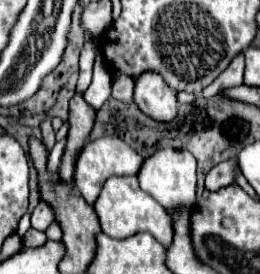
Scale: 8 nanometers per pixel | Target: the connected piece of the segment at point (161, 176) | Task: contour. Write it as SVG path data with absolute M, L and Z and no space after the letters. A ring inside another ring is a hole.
M158 150L154 156L144 160L138 172L138 180L140 188L150 194L160 206L164 206L164 210L168 210L170 214L192 210L196 204L196 158L188 150Z

